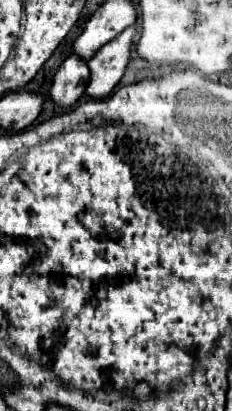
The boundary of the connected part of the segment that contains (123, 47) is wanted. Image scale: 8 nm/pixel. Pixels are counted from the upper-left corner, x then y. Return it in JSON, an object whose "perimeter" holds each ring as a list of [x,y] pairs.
{"perimeter":[[[134,26],[126,28],[116,40],[108,42],[104,48],[96,52],[96,56],[88,62],[90,80],[86,86],[86,96],[90,98],[106,98],[114,86],[120,82],[126,64],[130,62],[130,44],[134,38]]]}

